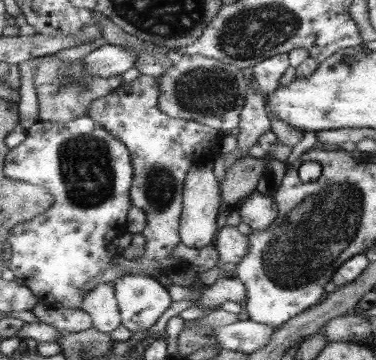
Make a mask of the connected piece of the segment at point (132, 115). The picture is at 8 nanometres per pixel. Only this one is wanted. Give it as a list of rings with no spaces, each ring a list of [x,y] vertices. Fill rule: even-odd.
[[[141,75],[140,77],[138,77],[138,79],[132,80],[131,82],[128,83],[123,83],[123,86],[120,87],[118,91],[112,93],[111,95],[93,100],[91,102],[90,111],[87,112],[87,115],[90,116],[92,120],[99,121],[99,123],[102,124],[103,127],[106,128],[108,132],[111,132],[111,134],[113,134],[118,140],[122,140],[124,142],[124,145],[127,146],[128,152],[132,154],[132,161],[135,164],[135,183],[132,185],[131,188],[131,197],[132,200],[134,201],[136,208],[142,208],[142,210],[146,214],[147,224],[144,231],[142,231],[141,234],[146,238],[147,245],[146,245],[146,252],[144,253],[144,255],[142,255],[142,257],[138,257],[138,259],[131,259],[130,262],[125,261],[125,263],[129,263],[129,265],[122,265],[122,263],[116,264],[110,270],[105,271],[102,274],[98,274],[98,276],[94,276],[94,278],[91,278],[86,283],[86,286],[84,286],[84,289],[82,289],[82,294],[84,294],[85,296],[90,291],[92,291],[96,287],[96,285],[102,283],[109,283],[110,281],[114,282],[114,280],[120,278],[120,276],[124,276],[124,274],[128,274],[128,275],[134,274],[135,273],[134,266],[138,266],[138,270],[144,270],[144,272],[146,272],[146,274],[150,274],[150,276],[152,276],[156,267],[158,268],[162,267],[163,270],[172,270],[172,268],[178,268],[178,270],[180,270],[180,268],[189,266],[187,263],[173,262],[171,258],[171,250],[178,243],[181,242],[181,237],[179,236],[179,223],[180,220],[182,220],[182,212],[183,212],[183,184],[186,182],[187,175],[190,174],[190,170],[193,166],[204,165],[204,164],[215,162],[215,159],[221,153],[222,135],[219,129],[212,128],[211,126],[202,124],[200,122],[196,122],[195,120],[192,121],[185,118],[168,116],[167,113],[164,113],[162,109],[160,109],[159,99],[162,92],[163,90],[160,86],[160,82],[158,82],[158,78],[148,77],[147,75]]]

